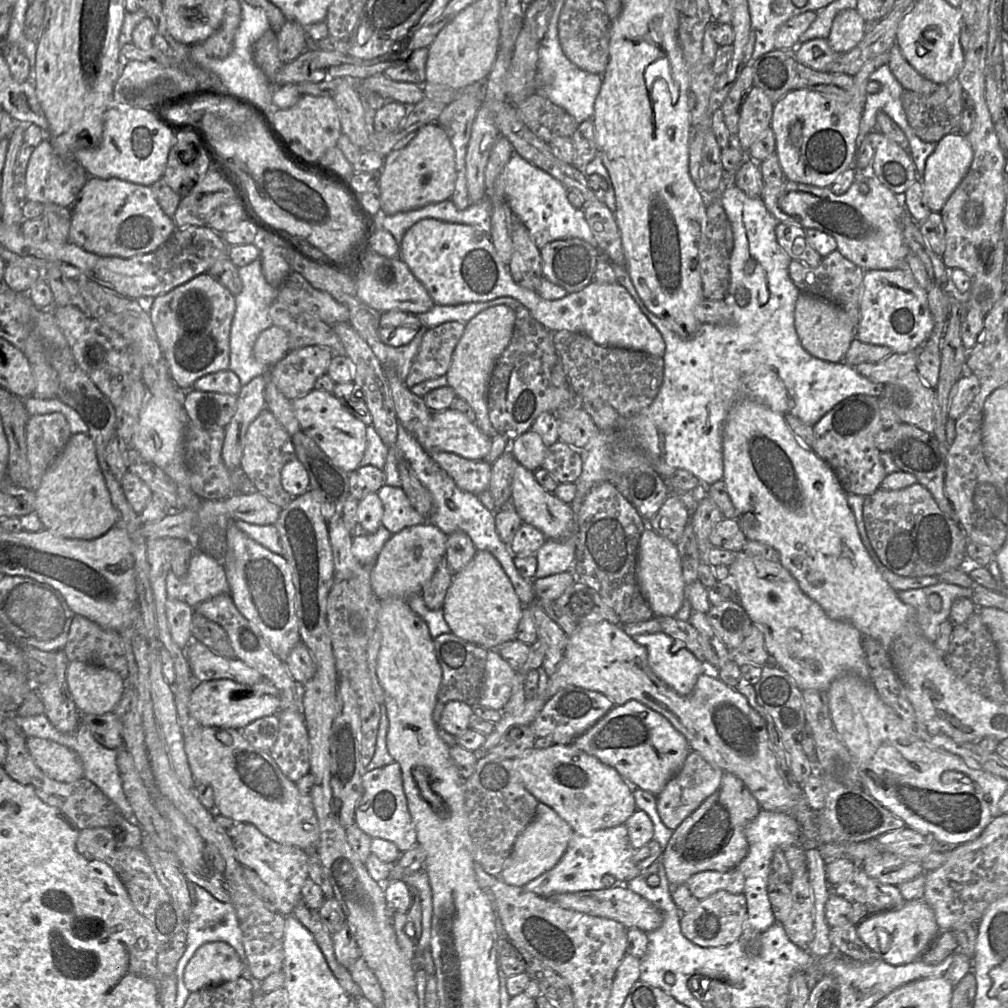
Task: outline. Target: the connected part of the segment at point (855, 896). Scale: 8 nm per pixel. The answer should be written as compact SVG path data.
M860 867L846 881L831 888L850 903L850 922L854 925L873 914L898 909L905 903L898 886L879 882Z

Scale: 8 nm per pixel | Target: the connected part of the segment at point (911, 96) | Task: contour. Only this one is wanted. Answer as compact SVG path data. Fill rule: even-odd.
M957 77L940 84L939 88L931 94L903 91L901 101L907 120L922 141L938 143L946 135L961 134L961 116L964 109L961 102L962 93L963 88Z

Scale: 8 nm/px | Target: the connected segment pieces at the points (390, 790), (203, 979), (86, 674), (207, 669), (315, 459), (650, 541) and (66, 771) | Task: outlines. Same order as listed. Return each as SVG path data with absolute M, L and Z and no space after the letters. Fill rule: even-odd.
M397 762L366 772L362 776L363 794L356 804L355 824L371 838L394 843L403 853L417 843L417 833L403 788L401 766Z
M222 941L201 945L187 962L183 981L190 992L238 979L243 971L236 951Z
M79 661L68 662L67 689L81 714L113 712L124 687L124 680L112 670Z
M191 641L184 650L196 682L229 679L252 685L263 679L255 669L236 658L223 657L197 641Z
M299 430L291 436L297 460L309 475L310 490L320 503L327 522L342 517L349 497L349 473L335 465L318 445Z
M651 527L646 528L641 535L636 580L655 616L675 617L684 603L686 588L677 544L659 535Z
M27 737L26 747L36 765L51 779L74 782L84 778L84 768L78 755L54 741Z

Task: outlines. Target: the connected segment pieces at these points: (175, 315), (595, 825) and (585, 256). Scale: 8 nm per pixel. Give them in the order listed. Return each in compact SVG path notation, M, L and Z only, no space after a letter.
M207 273L200 274L166 294L155 297L149 315L170 375L176 385L190 390L193 383L208 374L225 371L230 362L230 329L235 313L235 296Z
M573 743L553 744L545 749L532 748L514 758L515 767L525 788L543 804L551 807L576 833L592 833L597 830L625 824L637 807L632 787L618 771L602 763L598 758L578 749Z
M569 238L546 244L540 254L544 277L570 294L593 281L601 253L597 246L579 238Z

